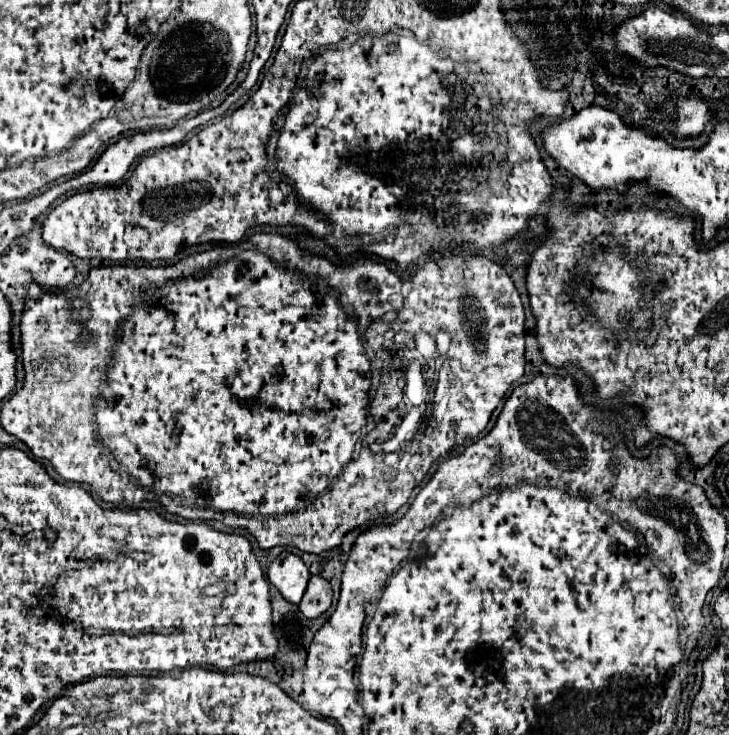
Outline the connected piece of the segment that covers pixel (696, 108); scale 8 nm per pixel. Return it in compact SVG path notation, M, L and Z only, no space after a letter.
M691 97L691 99L679 99L679 117L677 117L677 137L689 137L689 135L699 135L705 127L705 123L711 117L711 109L707 103L701 101L701 97Z

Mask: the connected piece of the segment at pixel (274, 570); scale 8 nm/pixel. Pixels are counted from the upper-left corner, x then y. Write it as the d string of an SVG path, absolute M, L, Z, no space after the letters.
M285 551L269 565L267 577L289 603L299 603L309 581L309 569L299 555Z

